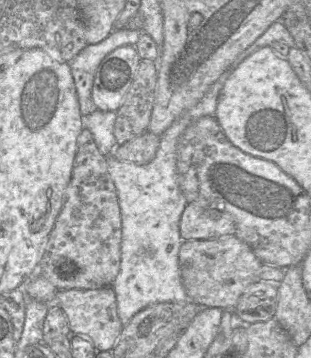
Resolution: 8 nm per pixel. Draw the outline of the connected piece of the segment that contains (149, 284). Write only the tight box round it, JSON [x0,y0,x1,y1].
[106,20,295,326]

